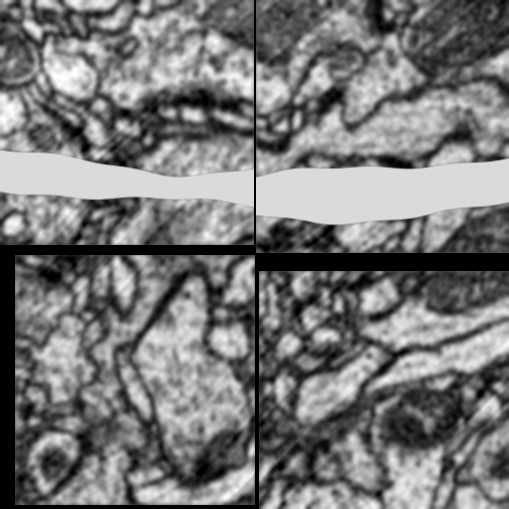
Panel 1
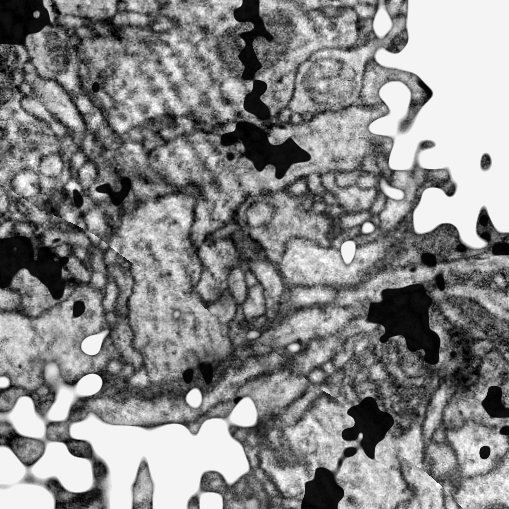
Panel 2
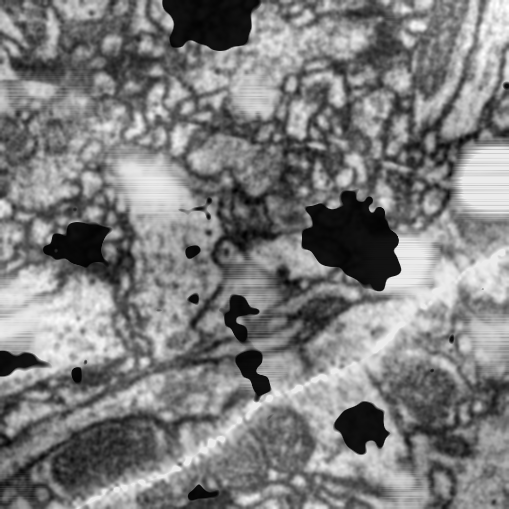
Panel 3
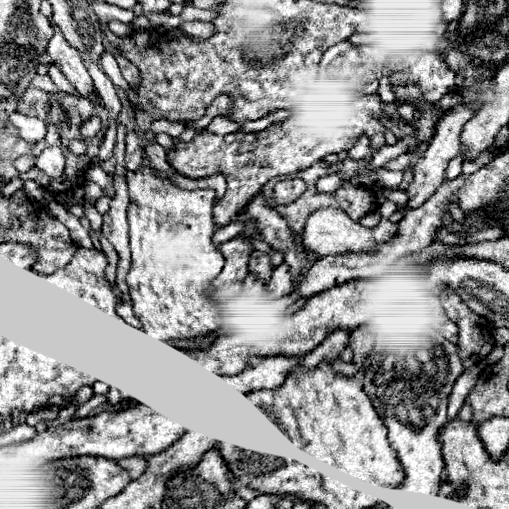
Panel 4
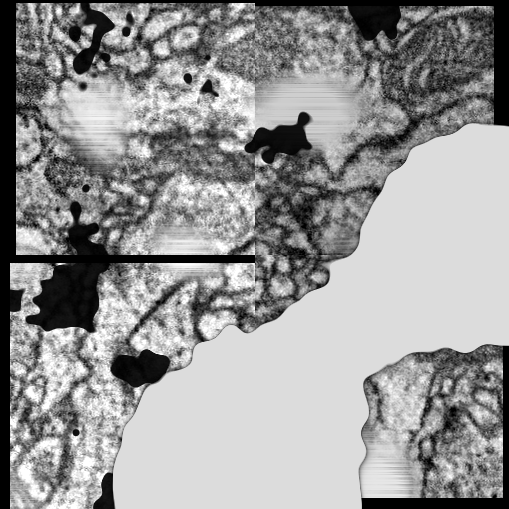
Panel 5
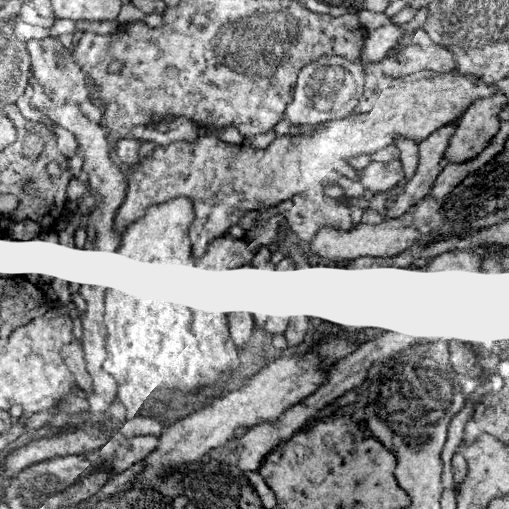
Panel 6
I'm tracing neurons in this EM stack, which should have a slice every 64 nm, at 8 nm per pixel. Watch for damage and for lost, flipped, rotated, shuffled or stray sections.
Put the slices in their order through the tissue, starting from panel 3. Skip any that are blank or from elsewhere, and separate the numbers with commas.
3, 4, 2, 6, 1, 5

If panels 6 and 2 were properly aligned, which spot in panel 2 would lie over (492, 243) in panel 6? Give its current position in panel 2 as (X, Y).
(463, 283)

